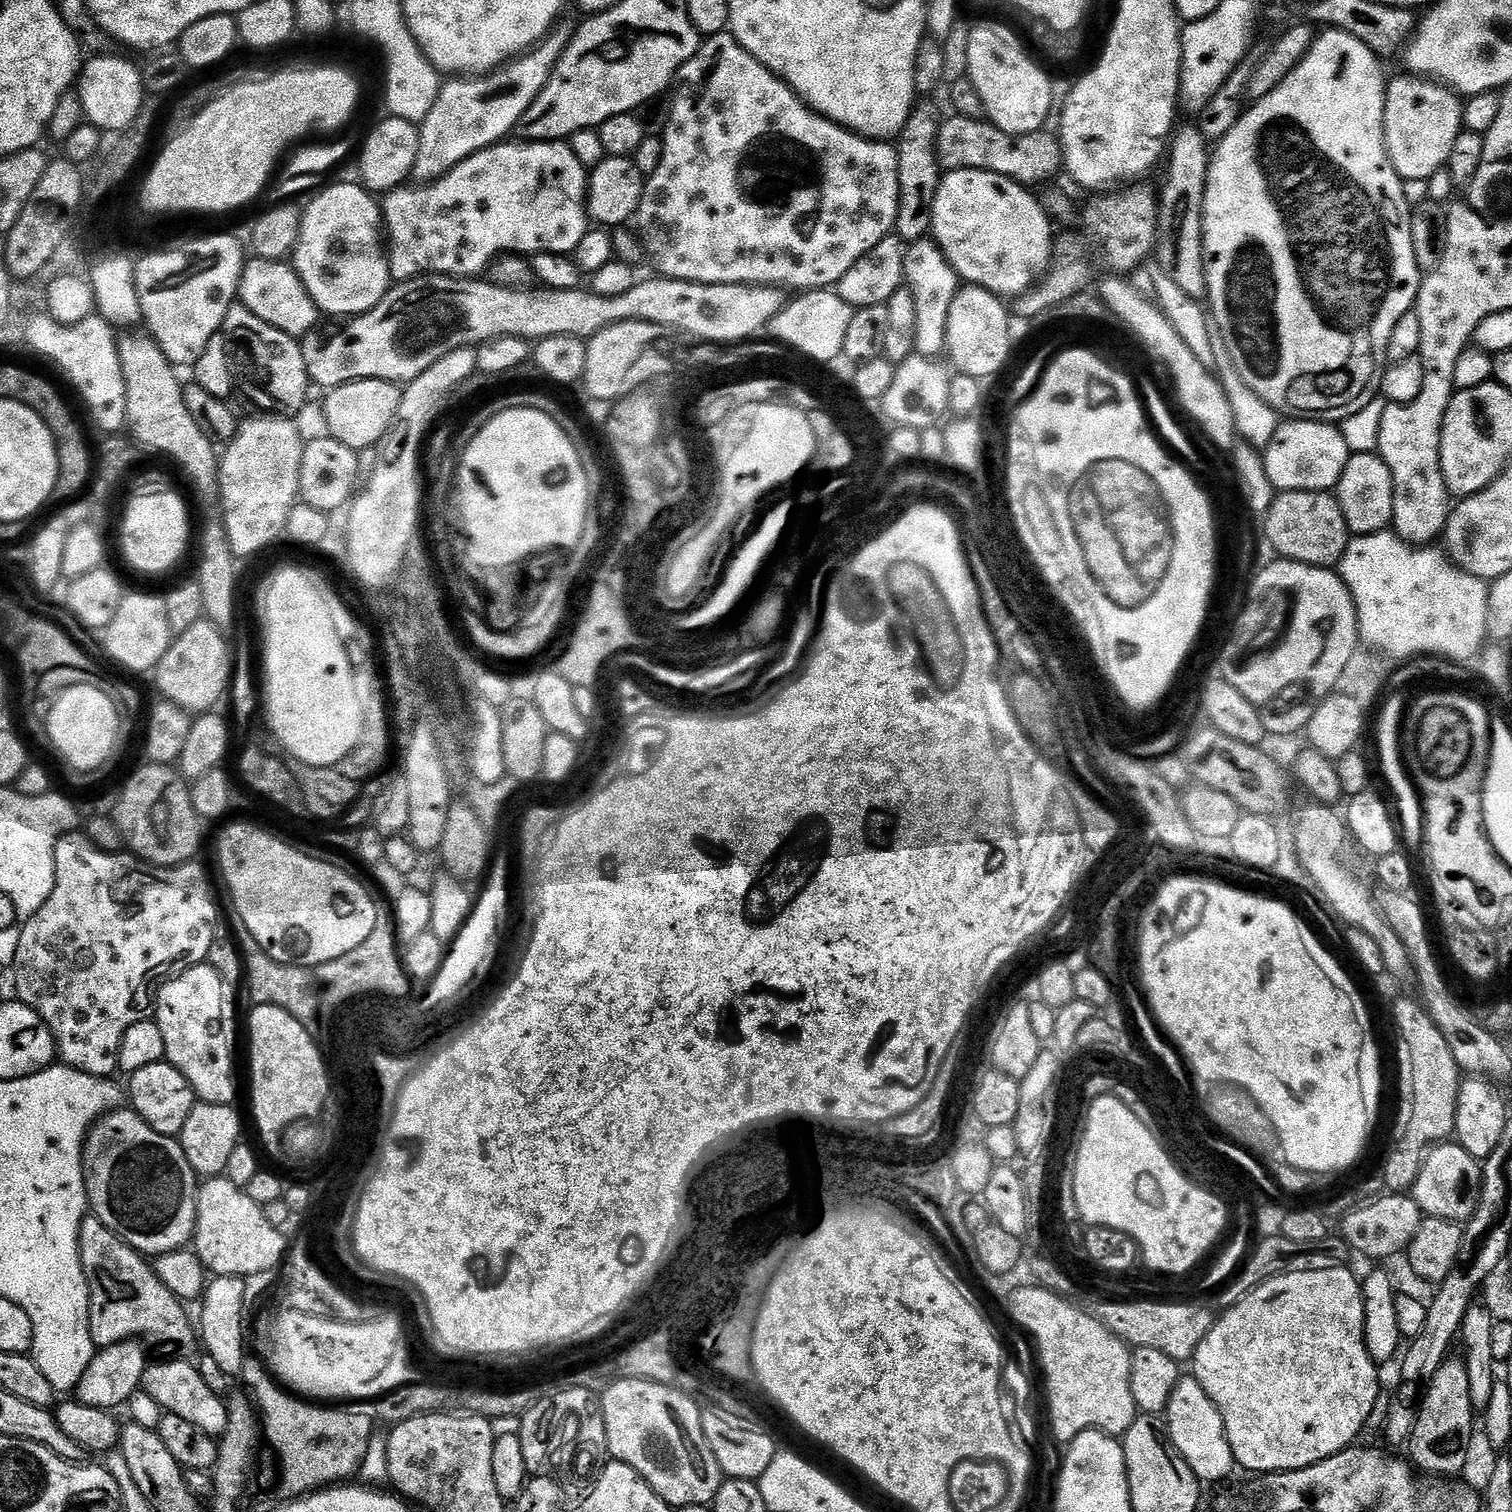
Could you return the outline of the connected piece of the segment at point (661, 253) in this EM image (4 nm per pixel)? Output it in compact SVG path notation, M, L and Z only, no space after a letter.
M731 34L707 37L696 53L695 63L683 69L682 80L683 76L684 85L676 101L670 104L668 124L662 137L661 164L647 177L634 217L647 259L652 259L661 277L691 284L766 284L782 290L828 290L839 284L842 274L846 274L858 258L874 250L874 246L895 229L900 208L899 154L891 143L858 136L813 112L789 84L758 62L758 58L748 53Z

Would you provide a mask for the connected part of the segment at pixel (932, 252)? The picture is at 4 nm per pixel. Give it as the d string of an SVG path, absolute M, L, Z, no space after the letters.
M923 238L907 245L904 253L904 279L907 288L914 294L916 352L923 356L939 357L939 352L945 351L948 342L950 306L962 287L962 281L932 238Z

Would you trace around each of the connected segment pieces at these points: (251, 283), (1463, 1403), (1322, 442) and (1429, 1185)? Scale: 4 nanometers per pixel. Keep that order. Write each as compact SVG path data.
M249 259L245 263L244 273L240 279L238 296L244 307L249 308L258 318L262 318L262 322L282 330L288 336L303 338L322 320L320 309L312 301L312 296L300 280L295 267L282 260Z
M1446 1358L1429 1379L1422 1392L1416 1421L1406 1447L1412 1451L1411 1463L1421 1473L1441 1478L1456 1478L1468 1464L1468 1447L1472 1444L1472 1416L1470 1402L1470 1374L1463 1359Z
M1320 418L1285 420L1288 421L1285 424L1283 421L1277 427L1272 440L1262 452L1266 478L1270 478L1272 487L1277 493L1331 493L1342 478L1342 470L1346 470L1346 462L1350 455L1343 431L1335 423L1325 422Z
M1458 1142L1436 1145L1424 1157L1424 1165L1416 1179L1414 1199L1425 1217L1467 1222L1480 1201L1481 1165Z

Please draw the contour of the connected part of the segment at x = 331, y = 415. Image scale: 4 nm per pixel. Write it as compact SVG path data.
M355 380L349 384L343 384L340 388L331 389L325 396L328 396L324 400L324 420L328 423L327 435L346 446L363 450L363 448L375 449L381 438L390 430L404 393L401 385L391 384L389 380Z

